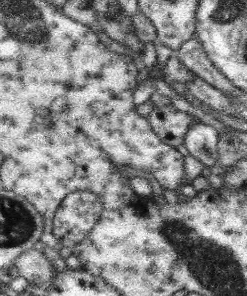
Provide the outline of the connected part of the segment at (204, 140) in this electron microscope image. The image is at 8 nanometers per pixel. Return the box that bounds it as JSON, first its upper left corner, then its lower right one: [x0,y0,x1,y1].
[183,120,221,167]

